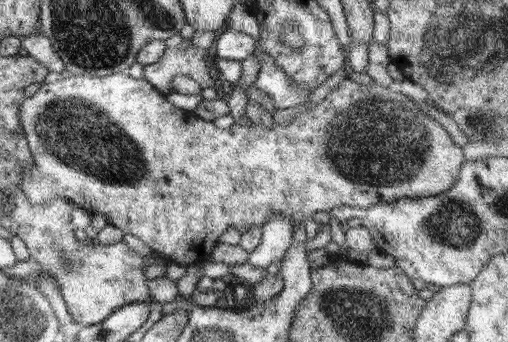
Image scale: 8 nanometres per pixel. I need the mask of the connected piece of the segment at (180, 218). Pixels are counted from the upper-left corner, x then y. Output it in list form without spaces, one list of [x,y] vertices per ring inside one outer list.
[[[127,73],[109,74],[107,76],[72,75],[54,83],[43,82],[33,96],[25,98],[19,109],[19,120],[27,139],[28,147],[33,155],[35,166],[23,172],[23,180],[19,184],[22,192],[33,205],[52,202],[55,198],[65,198],[74,205],[84,208],[91,216],[103,214],[106,222],[117,225],[123,234],[133,234],[143,240],[149,248],[157,251],[169,263],[189,266],[193,263],[207,262],[211,252],[219,243],[219,237],[227,228],[236,228],[241,233],[255,226],[262,226],[273,214],[283,214],[295,225],[311,220],[317,212],[331,213],[333,208],[351,206],[365,208],[393,203],[401,198],[425,198],[437,196],[449,190],[457,180],[462,164],[465,162],[463,147],[460,147],[449,136],[443,125],[430,117],[419,107],[419,103],[402,94],[398,87],[386,87],[381,83],[361,85],[347,77],[325,99],[297,115],[287,124],[274,123],[275,127],[255,125],[243,126],[233,124],[227,129],[215,126],[213,121],[199,118],[192,111],[173,106],[166,95],[151,86],[145,79],[136,79]]]

